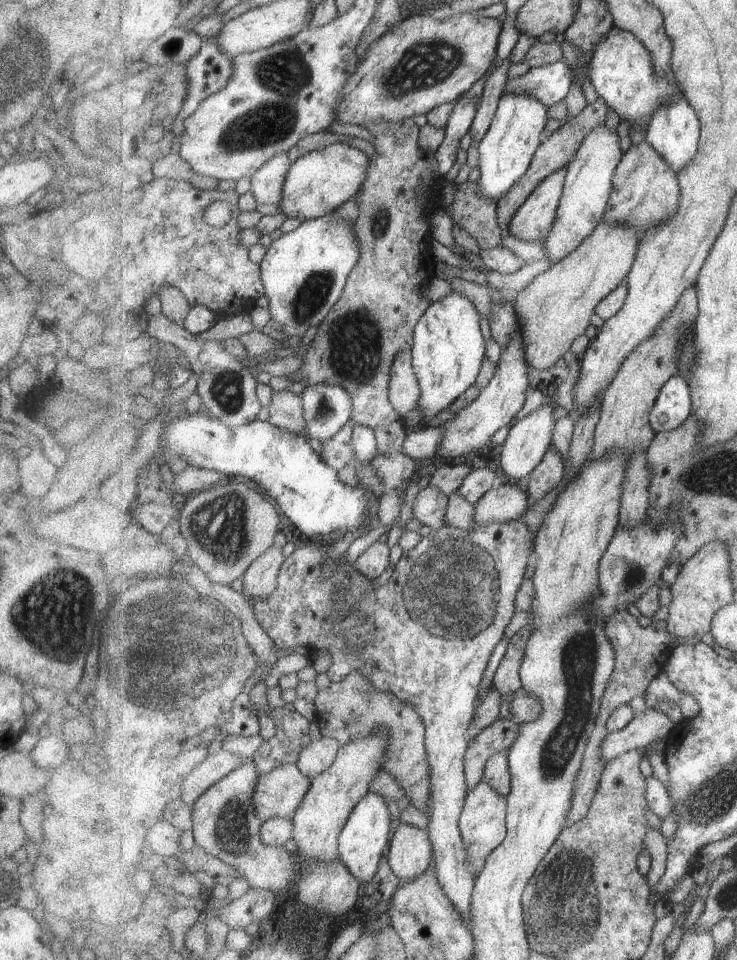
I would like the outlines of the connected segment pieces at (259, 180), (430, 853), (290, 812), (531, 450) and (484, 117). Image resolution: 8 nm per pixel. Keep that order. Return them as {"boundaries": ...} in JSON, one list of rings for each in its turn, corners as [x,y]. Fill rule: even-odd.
{"boundaries":[[[[281,152],[253,176],[251,191],[259,204],[277,204],[279,206],[290,168],[291,162],[287,152]]],[[[401,824],[392,834],[388,861],[397,876],[415,880],[434,864],[434,845],[428,829]]],[[[296,763],[278,766],[260,775],[255,786],[255,812],[263,822],[275,817],[292,820],[311,784],[311,777]]],[[[545,404],[541,408],[537,408],[533,414],[529,414],[527,418],[519,420],[517,424],[510,426],[509,433],[503,443],[503,448],[500,456],[502,470],[513,483],[530,476],[534,469],[543,462],[547,452],[553,448],[555,418],[553,418],[553,406]]],[[[511,59],[505,60],[503,66],[499,66],[493,74],[487,77],[486,87],[481,95],[479,108],[469,134],[472,142],[480,144],[485,138],[489,127],[493,124],[499,101],[505,92],[505,86],[507,86],[507,81],[509,80],[511,64]]]]}

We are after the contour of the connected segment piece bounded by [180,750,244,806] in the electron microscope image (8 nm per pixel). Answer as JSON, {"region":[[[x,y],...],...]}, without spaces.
{"region":[[[217,752],[211,754],[205,762],[201,762],[183,781],[183,794],[180,803],[193,806],[197,799],[207,792],[208,788],[235,772],[244,763],[239,756],[231,752]]]}

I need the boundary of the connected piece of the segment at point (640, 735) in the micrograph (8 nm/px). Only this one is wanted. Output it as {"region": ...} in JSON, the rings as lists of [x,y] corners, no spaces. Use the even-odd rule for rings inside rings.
{"region":[[[655,708],[635,713],[635,718],[617,732],[610,732],[603,742],[603,762],[609,764],[631,750],[648,750],[657,741],[673,740],[679,733],[676,723]]]}

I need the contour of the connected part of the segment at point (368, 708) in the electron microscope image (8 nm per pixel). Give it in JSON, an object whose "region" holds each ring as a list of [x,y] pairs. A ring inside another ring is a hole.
{"region":[[[351,672],[343,680],[333,681],[327,688],[317,692],[314,703],[318,714],[319,729],[323,737],[331,737],[342,743],[350,743],[354,740],[361,740],[361,738],[365,740],[375,732],[387,730],[389,732],[389,746],[387,746],[381,770],[393,774],[399,780],[399,784],[403,786],[405,796],[410,798],[410,804],[415,806],[417,810],[425,812],[427,818],[431,820],[431,816],[429,816],[429,808],[431,808],[431,764],[426,748],[426,723],[419,714],[419,710],[413,704],[407,704],[405,700],[395,696],[393,692],[378,690],[371,684],[371,680],[367,680],[367,676],[363,676],[361,672]]]}

